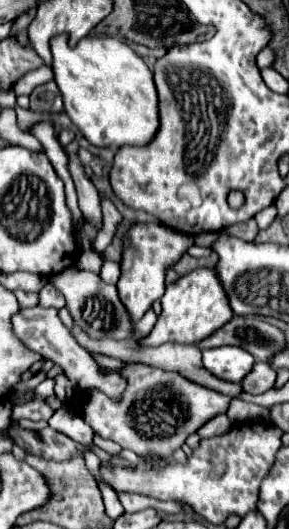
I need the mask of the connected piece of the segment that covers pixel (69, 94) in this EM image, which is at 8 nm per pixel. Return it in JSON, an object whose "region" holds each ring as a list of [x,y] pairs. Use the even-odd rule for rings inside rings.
{"region":[[[57,35],[53,39],[51,51],[53,51],[53,75],[55,83],[63,95],[65,113],[73,121],[73,125],[79,127],[83,137],[97,145],[97,147],[121,147],[121,145],[145,145],[153,139],[153,135],[159,129],[159,113],[157,113],[157,91],[153,83],[151,69],[141,61],[139,55],[131,47],[127,47],[117,37],[85,37],[75,47],[69,47],[69,39],[65,35]]]}

